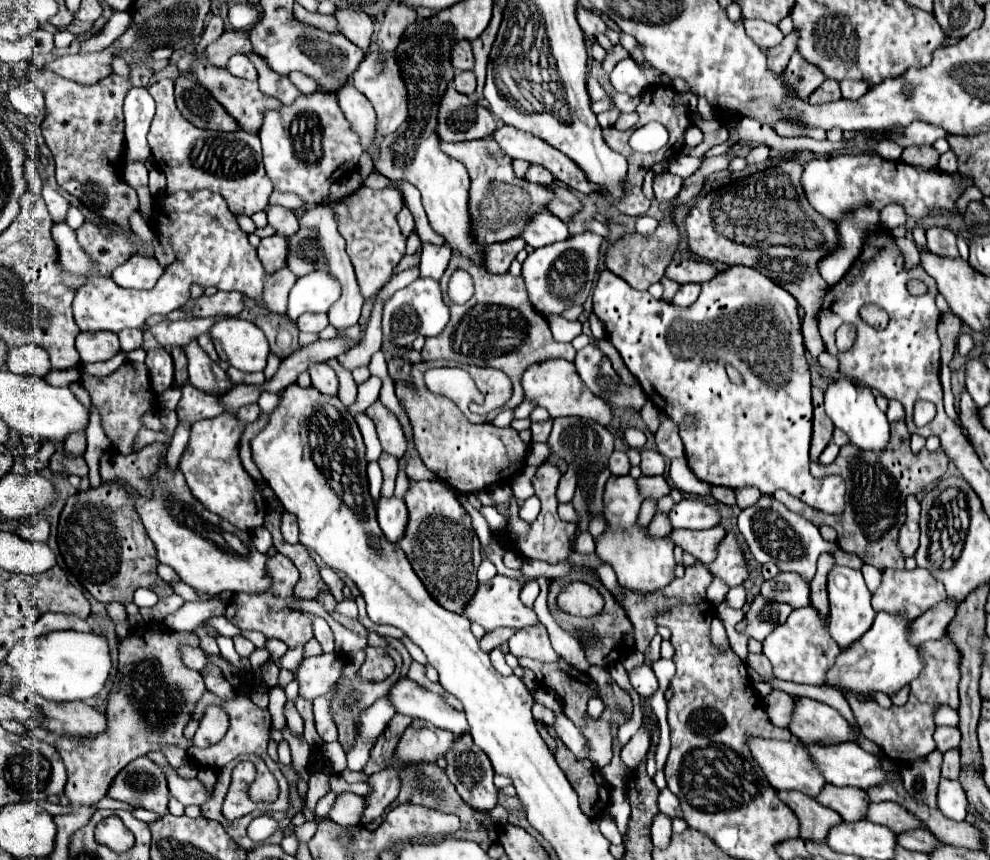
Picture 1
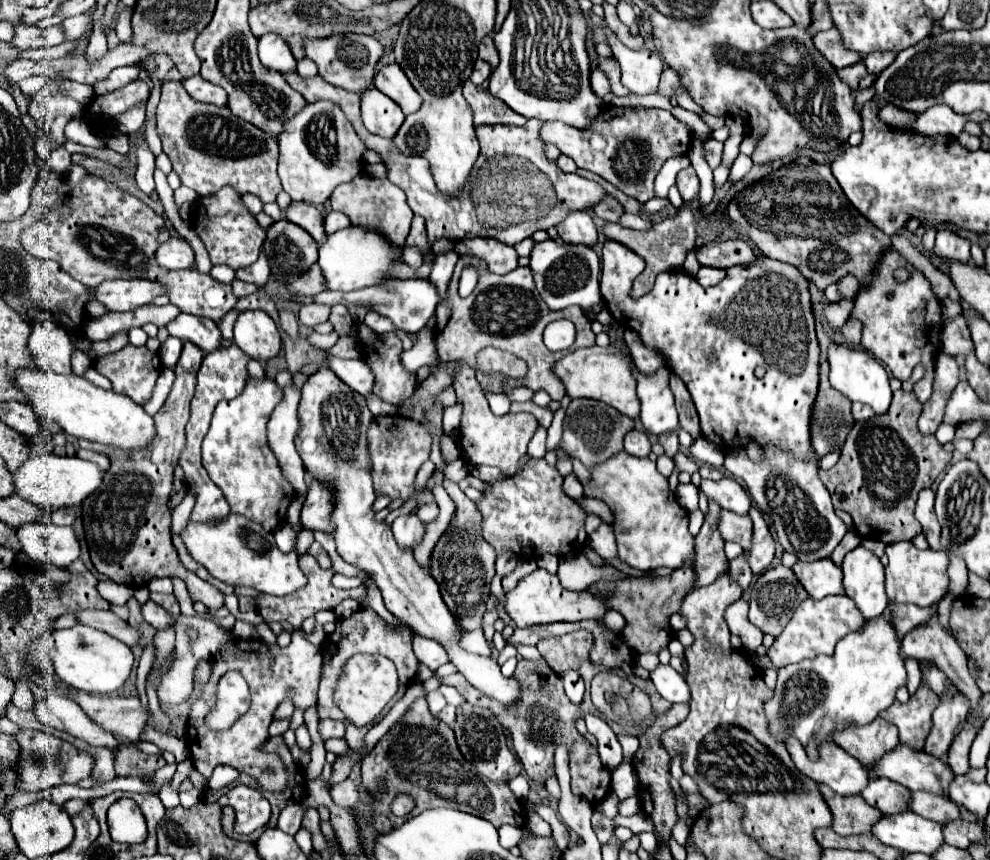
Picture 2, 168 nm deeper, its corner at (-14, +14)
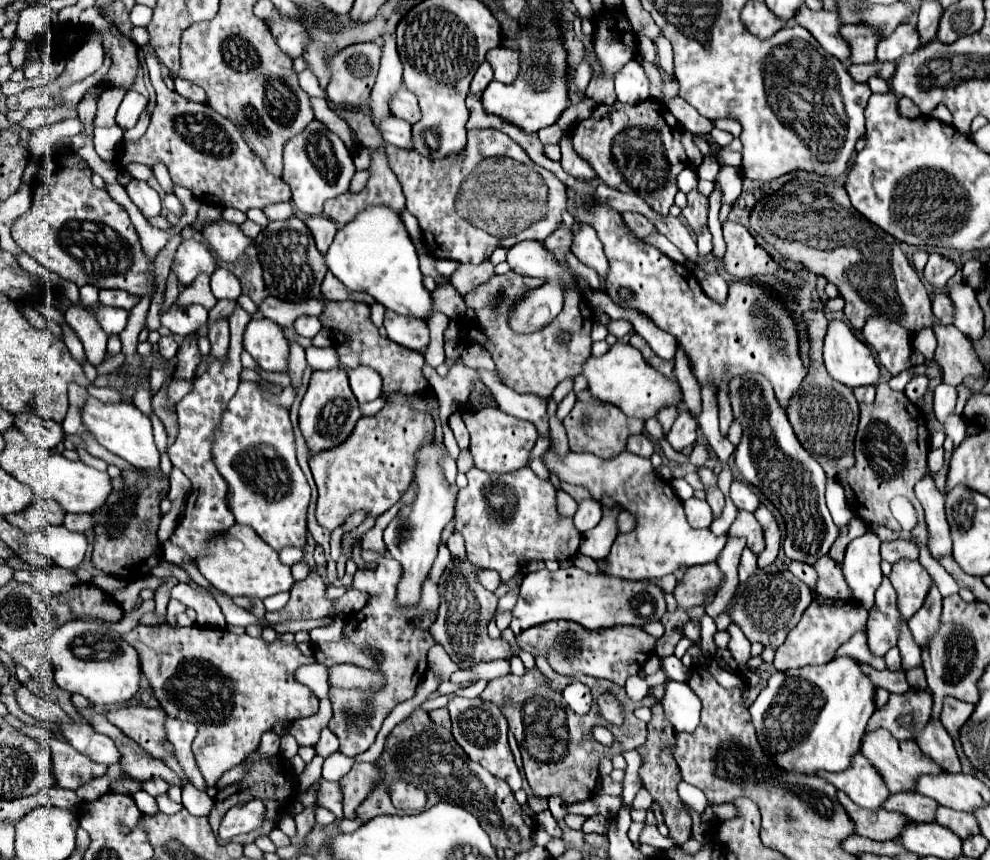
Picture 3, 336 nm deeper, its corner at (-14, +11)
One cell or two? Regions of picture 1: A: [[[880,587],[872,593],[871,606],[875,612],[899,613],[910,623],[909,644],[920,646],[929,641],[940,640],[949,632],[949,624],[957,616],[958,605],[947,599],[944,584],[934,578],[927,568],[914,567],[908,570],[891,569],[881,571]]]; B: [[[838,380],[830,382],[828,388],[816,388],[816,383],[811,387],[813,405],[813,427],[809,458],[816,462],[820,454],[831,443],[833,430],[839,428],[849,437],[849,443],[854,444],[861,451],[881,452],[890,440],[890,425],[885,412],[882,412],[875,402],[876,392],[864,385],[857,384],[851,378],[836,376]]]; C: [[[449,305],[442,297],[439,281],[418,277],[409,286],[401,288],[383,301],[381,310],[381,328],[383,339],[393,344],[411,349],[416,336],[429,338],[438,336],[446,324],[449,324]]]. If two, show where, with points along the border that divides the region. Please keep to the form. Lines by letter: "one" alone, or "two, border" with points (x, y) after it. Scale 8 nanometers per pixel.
A: two, border (947, 599), (939, 601), (924, 613), (910, 620)
B: two, border (824, 388), (822, 407), (835, 427)
C: one

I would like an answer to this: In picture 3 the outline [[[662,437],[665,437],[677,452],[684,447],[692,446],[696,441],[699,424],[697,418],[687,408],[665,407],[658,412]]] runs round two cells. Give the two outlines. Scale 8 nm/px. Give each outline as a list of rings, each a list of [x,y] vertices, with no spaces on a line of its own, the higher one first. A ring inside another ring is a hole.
[[[670,406],[658,412],[657,420],[660,423],[661,431],[663,431],[662,437],[667,436],[668,432],[670,432],[671,427],[676,422],[676,418],[678,418],[679,410],[675,406]]]
[[[681,407],[676,422],[665,438],[675,451],[682,452],[684,447],[692,446],[696,441],[698,429],[699,424],[697,418],[692,416],[692,413],[687,408]]]

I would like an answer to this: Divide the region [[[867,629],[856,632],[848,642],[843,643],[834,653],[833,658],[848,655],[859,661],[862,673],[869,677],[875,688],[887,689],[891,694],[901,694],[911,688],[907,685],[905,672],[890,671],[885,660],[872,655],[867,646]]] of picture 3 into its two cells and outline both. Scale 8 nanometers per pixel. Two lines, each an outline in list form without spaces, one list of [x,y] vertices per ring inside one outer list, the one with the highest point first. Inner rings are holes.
[[[867,629],[856,632],[848,642],[843,643],[834,653],[833,658],[843,657],[848,655],[854,657],[861,663],[866,663],[874,667],[878,671],[887,669],[884,658],[872,655],[872,652],[867,646]]]
[[[859,662],[862,673],[869,677],[875,688],[887,689],[891,694],[901,694],[911,688],[907,685],[905,672],[890,671],[888,669],[878,671],[866,663]]]

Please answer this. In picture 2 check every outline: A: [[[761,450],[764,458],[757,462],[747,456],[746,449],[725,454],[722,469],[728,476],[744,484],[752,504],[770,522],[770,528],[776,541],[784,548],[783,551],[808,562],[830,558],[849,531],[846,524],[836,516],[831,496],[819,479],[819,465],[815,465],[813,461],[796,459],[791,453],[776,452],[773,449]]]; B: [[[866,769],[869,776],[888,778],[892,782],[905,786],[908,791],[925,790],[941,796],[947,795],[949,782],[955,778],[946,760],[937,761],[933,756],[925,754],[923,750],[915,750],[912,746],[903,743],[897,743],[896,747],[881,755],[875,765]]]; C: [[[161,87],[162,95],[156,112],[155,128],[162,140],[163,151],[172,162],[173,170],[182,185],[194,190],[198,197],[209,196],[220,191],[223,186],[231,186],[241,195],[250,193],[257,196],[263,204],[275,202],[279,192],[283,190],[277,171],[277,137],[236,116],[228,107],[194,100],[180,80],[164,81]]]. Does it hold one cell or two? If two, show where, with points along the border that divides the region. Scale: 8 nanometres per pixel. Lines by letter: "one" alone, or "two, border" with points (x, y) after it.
A: one
B: one
C: one

